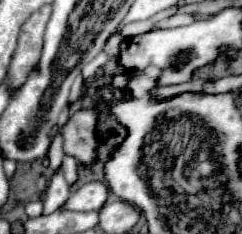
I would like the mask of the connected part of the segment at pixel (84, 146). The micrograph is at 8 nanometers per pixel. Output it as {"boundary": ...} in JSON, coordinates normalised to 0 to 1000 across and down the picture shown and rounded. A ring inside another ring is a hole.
{"boundary":[[[397,466],[322,474],[256,551],[264,645],[347,705],[388,697],[388,645],[397,645],[397,620],[405,620],[397,577],[388,577],[397,500],[405,500]]]}

